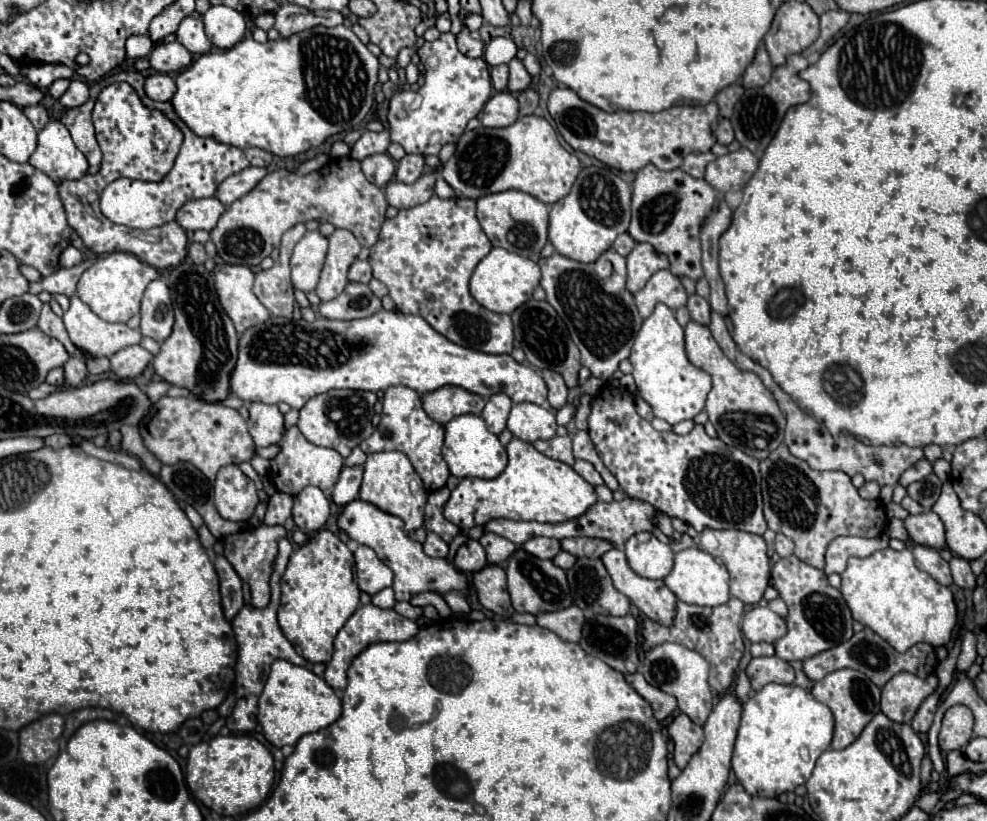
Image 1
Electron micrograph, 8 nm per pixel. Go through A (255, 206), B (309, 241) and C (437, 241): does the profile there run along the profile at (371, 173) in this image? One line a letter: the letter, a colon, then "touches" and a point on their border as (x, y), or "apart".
A: touches (367, 178)
B: apart
C: apart

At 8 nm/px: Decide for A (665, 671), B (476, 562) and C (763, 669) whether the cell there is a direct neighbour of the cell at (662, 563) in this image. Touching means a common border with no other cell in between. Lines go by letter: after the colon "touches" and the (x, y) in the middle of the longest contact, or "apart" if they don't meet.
A: apart
B: apart
C: apart

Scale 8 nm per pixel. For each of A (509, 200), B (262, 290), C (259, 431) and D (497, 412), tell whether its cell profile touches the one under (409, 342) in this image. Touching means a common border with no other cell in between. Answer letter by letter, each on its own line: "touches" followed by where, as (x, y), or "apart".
A: apart
B: touches (282, 317)
C: touches (263, 402)
D: touches (503, 393)

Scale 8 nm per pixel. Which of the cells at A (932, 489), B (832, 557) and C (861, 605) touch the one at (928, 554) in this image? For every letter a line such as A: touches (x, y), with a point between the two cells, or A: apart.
A: apart
B: apart
C: touches (926, 571)

